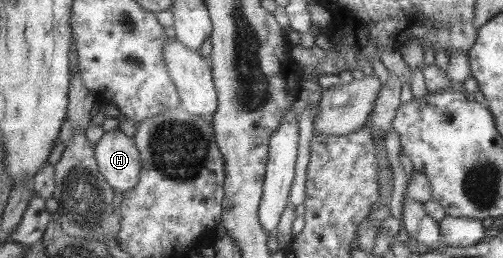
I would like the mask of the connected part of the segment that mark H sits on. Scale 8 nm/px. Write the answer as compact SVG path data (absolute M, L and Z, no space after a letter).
M119 129L110 130L95 145L95 156L99 171L118 193L130 191L140 183L140 173L142 173L141 150L137 148L135 138L128 137Z

